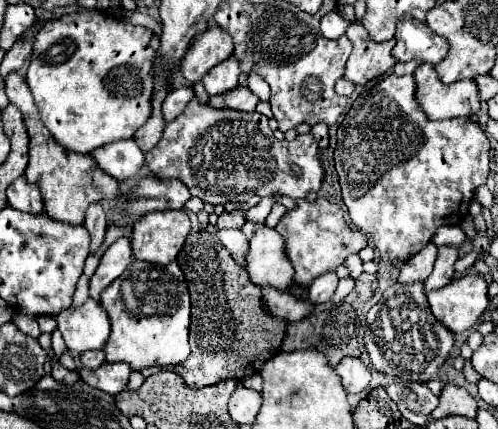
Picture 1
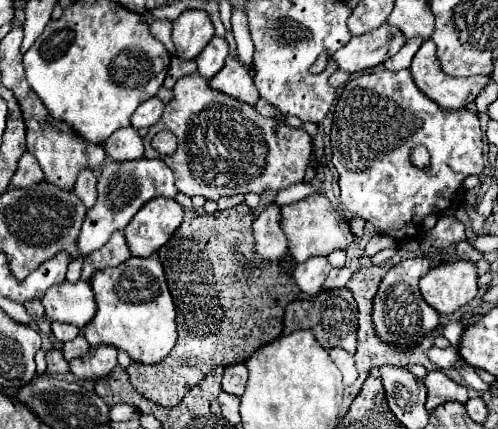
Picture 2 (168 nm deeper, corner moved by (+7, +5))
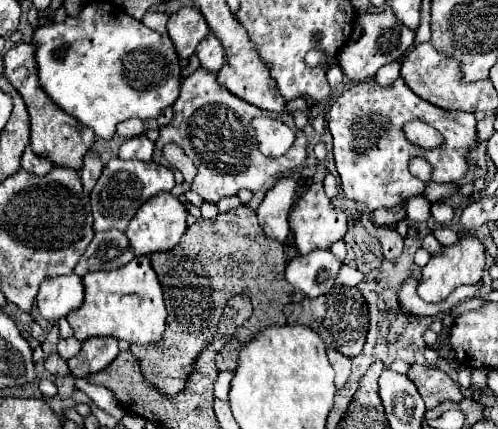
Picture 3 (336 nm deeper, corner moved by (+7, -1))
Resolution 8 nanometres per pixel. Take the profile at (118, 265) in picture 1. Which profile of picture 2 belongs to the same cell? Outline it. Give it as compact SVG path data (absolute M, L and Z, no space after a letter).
M114 232L108 240L108 244L104 244L104 248L98 248L96 252L88 254L84 258L84 264L82 264L82 274L80 278L82 280L90 280L90 276L100 270L100 268L108 268L108 266L118 266L122 262L126 262L130 258L130 248L126 244L126 238L124 238L124 232Z

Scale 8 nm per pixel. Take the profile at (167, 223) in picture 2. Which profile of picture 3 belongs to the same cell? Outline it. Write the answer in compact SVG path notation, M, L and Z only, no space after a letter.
M158 194L156 198L150 198L136 212L136 216L130 220L130 224L126 228L126 236L130 240L130 246L132 246L134 254L136 256L146 256L146 254L164 252L164 250L170 250L172 246L176 246L180 242L182 234L186 232L186 216L188 216L186 208L172 194Z

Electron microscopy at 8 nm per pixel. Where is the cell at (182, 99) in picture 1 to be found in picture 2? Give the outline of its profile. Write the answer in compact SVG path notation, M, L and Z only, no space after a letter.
M152 98L152 100L146 100L144 104L140 104L140 108L136 108L136 112L132 114L132 120L130 124L140 130L140 128L150 128L152 124L156 124L162 116L162 110L164 110L164 104L158 100L158 98Z

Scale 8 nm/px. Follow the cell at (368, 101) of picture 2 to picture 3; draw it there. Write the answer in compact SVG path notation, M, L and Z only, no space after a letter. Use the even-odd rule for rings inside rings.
M398 78L394 84L390 86L380 86L376 80L366 80L360 84L350 86L348 90L344 90L340 94L340 98L332 104L330 114L328 114L328 128L332 132L334 138L334 160L336 160L336 170L340 174L342 180L342 190L344 196L350 198L352 202L360 202L366 206L368 212L374 212L376 208L396 208L406 204L410 198L420 196L424 192L424 182L420 182L418 178L412 178L412 174L408 172L408 160L412 156L424 156L430 164L432 164L432 182L444 184L444 182L456 182L460 178L466 176L466 172L470 170L470 162L468 162L468 152L470 146L476 140L476 118L472 112L448 112L442 110L430 102L424 102L420 96L416 96L402 78ZM410 120L422 120L426 124L430 124L432 128L436 128L442 136L444 136L444 144L438 148L420 148L416 144L412 144L406 136L402 126Z

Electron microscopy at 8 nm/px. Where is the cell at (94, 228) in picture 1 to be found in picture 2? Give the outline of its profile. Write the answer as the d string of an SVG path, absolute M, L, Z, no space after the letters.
M84 168L84 172L80 172L80 176L76 178L74 192L86 208L92 208L92 204L96 202L96 174L92 172L92 168Z

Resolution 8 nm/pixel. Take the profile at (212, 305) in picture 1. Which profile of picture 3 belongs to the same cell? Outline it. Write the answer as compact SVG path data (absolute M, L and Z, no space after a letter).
M248 206L222 212L216 220L196 220L174 248L156 252L150 260L164 290L168 310L166 332L156 346L130 346L130 352L140 362L144 380L164 396L174 396L184 390L198 356L212 342L222 310L232 296L246 294L252 300L254 314L248 322L250 340L268 326L284 326L284 306L300 302L304 296L284 278L286 258L282 244L264 236L256 212Z

